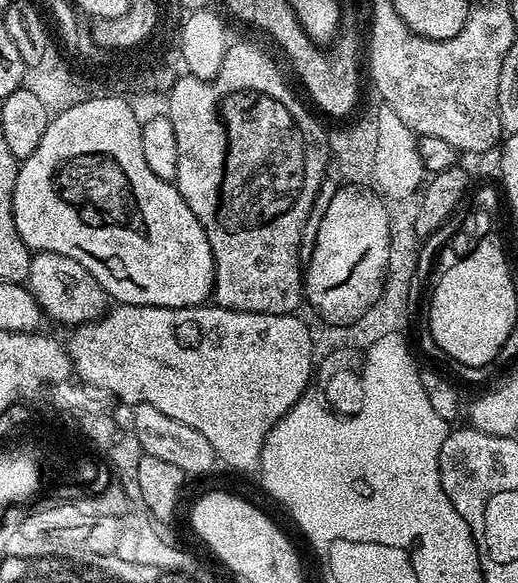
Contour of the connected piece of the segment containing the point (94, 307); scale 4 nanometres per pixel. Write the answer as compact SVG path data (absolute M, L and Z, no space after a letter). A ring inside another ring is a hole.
M33 252L30 256L26 283L47 320L55 319L58 323L81 325L99 319L108 310L108 296L105 289L96 281L96 277L92 277L92 273L88 273L88 269L80 265L80 261L64 257L64 253Z

